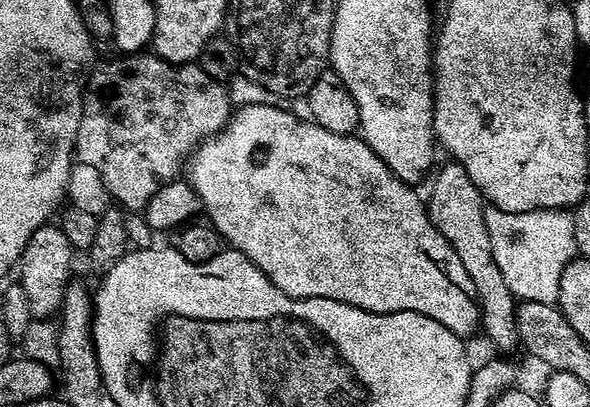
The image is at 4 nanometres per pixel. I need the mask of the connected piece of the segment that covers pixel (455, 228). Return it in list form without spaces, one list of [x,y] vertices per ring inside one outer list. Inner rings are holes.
[[[449,164],[436,170],[438,173],[433,181],[433,190],[429,197],[427,193],[429,221],[443,235],[443,239],[455,247],[455,255],[459,255],[467,275],[471,275],[471,283],[475,283],[477,303],[481,306],[480,332],[485,332],[493,340],[497,351],[509,355],[519,345],[517,305],[513,292],[507,287],[507,279],[503,279],[503,271],[499,271],[499,263],[495,263],[495,255],[491,251],[491,239],[485,222],[487,205],[463,166]]]

